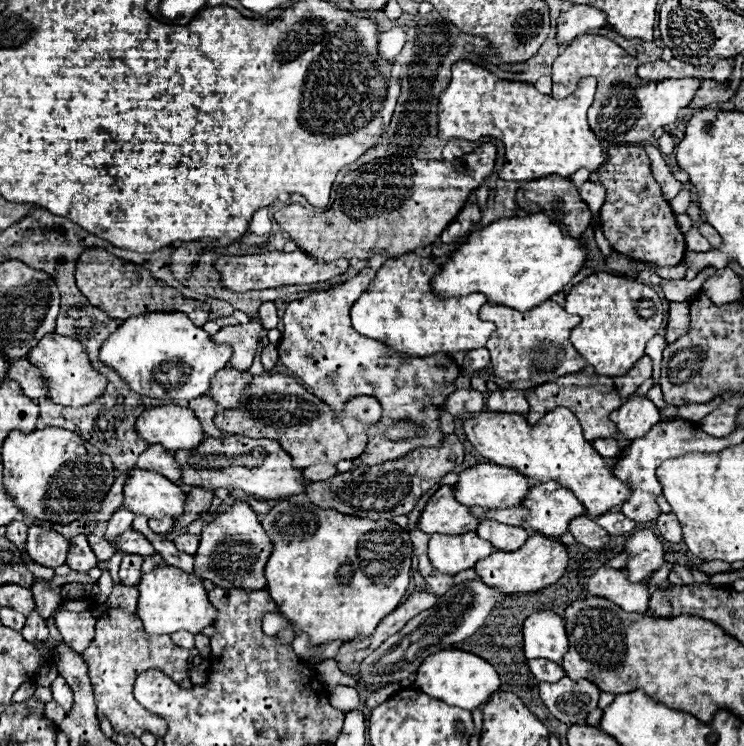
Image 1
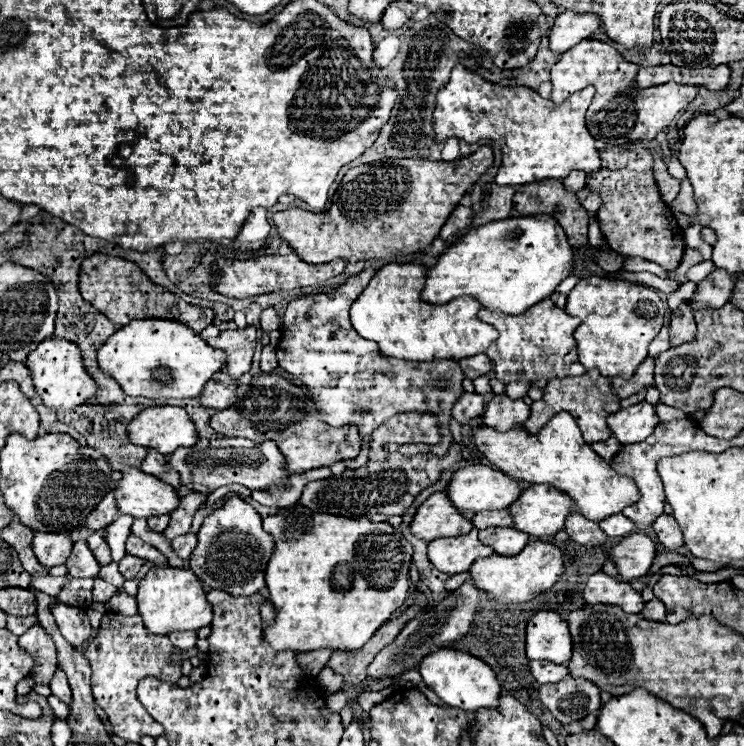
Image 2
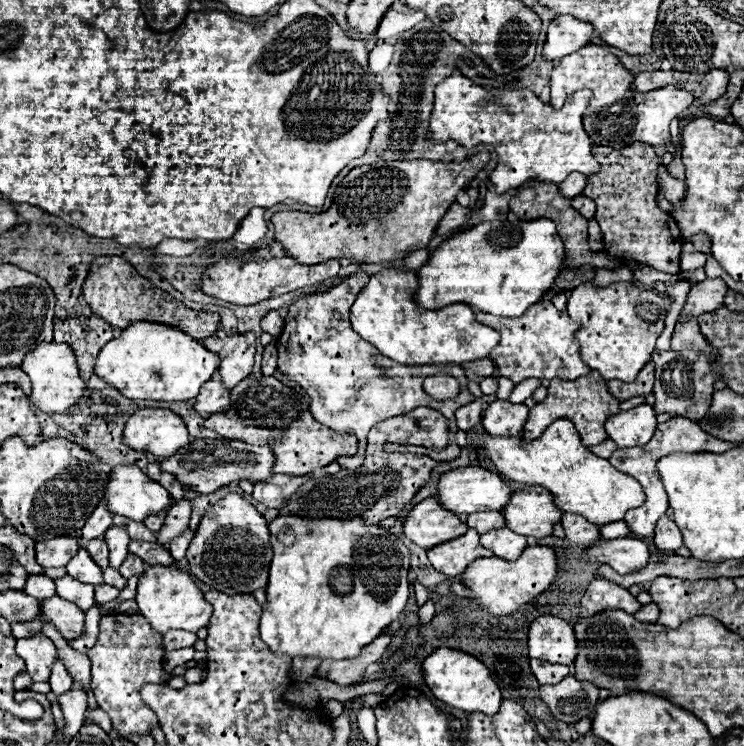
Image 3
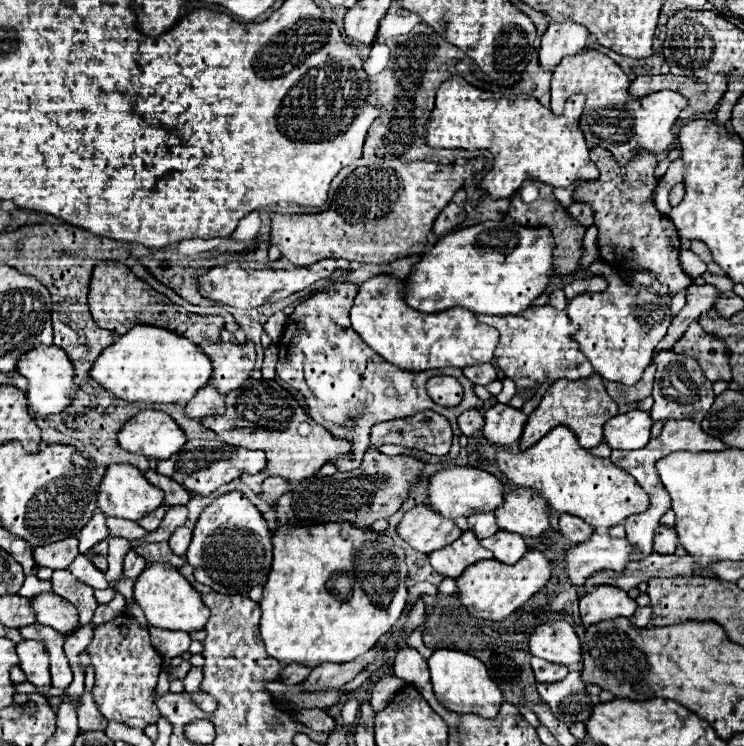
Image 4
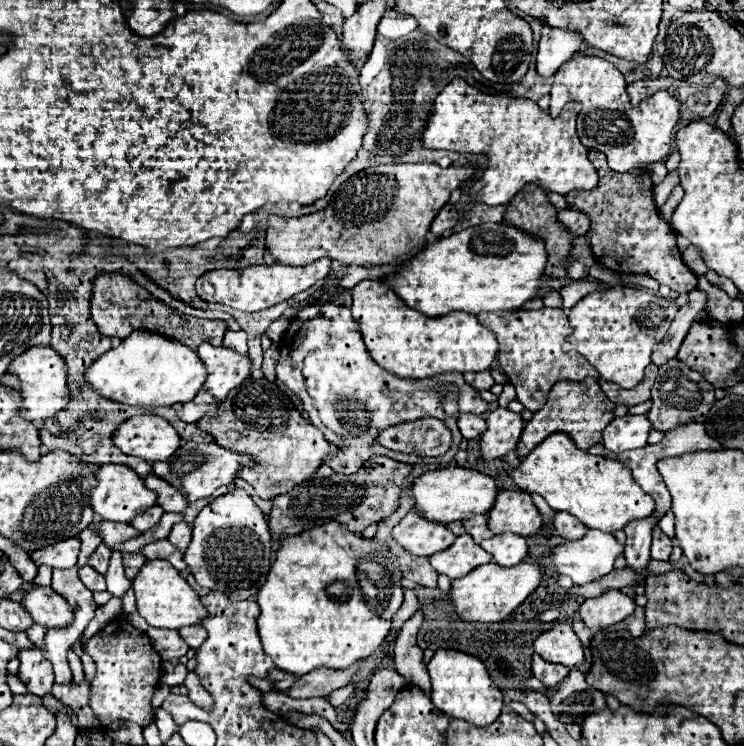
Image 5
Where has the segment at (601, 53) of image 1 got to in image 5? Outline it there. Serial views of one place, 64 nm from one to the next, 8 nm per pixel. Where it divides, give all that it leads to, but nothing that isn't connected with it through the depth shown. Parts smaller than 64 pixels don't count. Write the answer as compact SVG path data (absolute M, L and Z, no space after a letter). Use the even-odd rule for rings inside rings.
M578 56L560 66L550 92L550 108L562 108L568 102L582 104L576 118L576 134L588 150L606 154L610 170L628 172L632 168L646 168L670 154L670 134L678 124L680 102L668 92L658 92L644 100L642 108L632 106L624 76L608 60Z

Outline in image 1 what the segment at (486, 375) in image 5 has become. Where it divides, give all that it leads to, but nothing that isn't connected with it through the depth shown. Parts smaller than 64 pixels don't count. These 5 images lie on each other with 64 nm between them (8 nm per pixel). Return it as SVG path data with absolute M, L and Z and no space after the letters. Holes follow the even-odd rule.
M478 348L478 350L472 350L466 354L464 362L460 364L464 372L478 372L478 370L484 370L486 366L490 364L490 356L488 356L488 350L486 348Z

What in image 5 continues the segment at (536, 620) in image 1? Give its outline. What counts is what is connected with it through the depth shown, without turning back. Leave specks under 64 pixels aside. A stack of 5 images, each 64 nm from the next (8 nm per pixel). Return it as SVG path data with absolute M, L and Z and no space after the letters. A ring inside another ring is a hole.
M558 624L552 630L542 632L534 640L534 652L552 664L564 664L568 668L584 662L582 644L568 624Z

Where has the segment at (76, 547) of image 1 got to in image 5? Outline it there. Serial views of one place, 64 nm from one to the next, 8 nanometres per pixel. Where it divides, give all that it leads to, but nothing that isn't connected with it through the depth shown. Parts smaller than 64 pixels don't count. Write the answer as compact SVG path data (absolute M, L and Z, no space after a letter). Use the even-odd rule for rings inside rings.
M84 566L80 568L80 580L84 582L84 586L92 592L104 592L106 590L106 580L102 574L98 574L92 566Z

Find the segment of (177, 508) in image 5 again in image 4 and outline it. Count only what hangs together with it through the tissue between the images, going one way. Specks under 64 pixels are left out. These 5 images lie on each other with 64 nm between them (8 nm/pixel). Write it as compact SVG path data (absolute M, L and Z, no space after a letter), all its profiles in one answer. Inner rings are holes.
M148 470L146 480L160 488L164 492L164 506L174 508L174 506L186 506L190 500L190 494L186 494L186 490L182 490L182 486L178 486L172 478L162 478L160 474L156 474L156 470Z

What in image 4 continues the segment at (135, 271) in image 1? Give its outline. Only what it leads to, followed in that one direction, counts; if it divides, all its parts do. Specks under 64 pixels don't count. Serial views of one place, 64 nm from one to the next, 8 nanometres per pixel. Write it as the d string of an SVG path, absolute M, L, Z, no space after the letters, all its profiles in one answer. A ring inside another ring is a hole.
M102 262L94 268L94 274L90 280L90 292L88 292L88 306L90 306L94 322L100 328L110 330L118 336L126 334L136 324L148 324L148 326L158 326L158 328L170 330L182 338L188 338L190 342L194 342L198 346L202 340L218 342L220 332L224 328L224 318L220 318L220 316L196 316L196 314L186 312L182 306L172 304L166 296L152 290L146 282L138 280L132 274L132 270L122 266L122 264Z

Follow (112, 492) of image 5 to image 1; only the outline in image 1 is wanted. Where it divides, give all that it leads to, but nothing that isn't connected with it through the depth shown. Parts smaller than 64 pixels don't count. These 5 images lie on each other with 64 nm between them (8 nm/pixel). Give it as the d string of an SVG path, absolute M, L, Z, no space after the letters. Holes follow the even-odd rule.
M130 470L122 496L126 510L146 518L176 518L186 502L186 494L174 482L144 470Z

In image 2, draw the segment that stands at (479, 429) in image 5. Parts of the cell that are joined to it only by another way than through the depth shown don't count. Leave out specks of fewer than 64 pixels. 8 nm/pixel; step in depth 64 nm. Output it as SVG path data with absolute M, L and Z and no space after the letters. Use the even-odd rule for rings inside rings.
M464 392L460 402L452 408L452 418L460 424L468 424L470 420L478 418L484 412L484 398L480 394Z

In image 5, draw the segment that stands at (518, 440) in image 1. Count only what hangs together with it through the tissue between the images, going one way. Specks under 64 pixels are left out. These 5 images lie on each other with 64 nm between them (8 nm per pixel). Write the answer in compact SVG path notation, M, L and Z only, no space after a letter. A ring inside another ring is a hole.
M552 434L540 442L512 472L512 480L526 492L536 492L546 498L556 512L568 512L586 528L614 534L624 530L632 520L648 518L654 512L650 498L632 478L630 470L616 460L592 456L576 448L566 434Z

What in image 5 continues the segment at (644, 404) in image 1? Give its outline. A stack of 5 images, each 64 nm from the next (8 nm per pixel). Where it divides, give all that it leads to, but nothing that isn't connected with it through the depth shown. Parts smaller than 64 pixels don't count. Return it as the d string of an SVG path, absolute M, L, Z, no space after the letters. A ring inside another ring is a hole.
M622 416L614 418L602 432L602 444L606 450L620 454L646 446L648 432L652 430L646 416Z

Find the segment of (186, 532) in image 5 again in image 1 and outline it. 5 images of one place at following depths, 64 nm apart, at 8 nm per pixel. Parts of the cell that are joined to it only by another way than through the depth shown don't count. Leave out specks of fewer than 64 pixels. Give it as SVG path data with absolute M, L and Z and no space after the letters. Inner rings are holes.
M178 534L178 536L174 536L174 544L184 554L196 554L198 536L194 536L194 534Z

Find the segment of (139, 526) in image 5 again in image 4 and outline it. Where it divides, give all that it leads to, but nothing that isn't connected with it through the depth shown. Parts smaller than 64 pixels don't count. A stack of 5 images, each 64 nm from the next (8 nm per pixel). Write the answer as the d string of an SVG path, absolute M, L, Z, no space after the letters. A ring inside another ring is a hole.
M160 506L158 510L154 510L154 512L146 514L146 518L140 518L140 520L138 520L138 526L142 526L142 528L144 528L144 530L148 530L148 532L152 532L152 530L156 530L156 528L160 526L160 522L162 522L164 514L166 514L166 508L164 508L164 506Z

